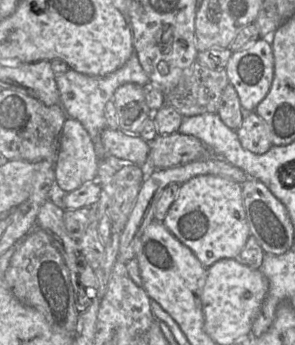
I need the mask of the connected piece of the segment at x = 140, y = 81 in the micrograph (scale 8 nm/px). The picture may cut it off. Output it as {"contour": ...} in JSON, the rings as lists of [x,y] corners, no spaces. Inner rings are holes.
{"contour":[[[135,50],[122,67],[105,76],[90,76],[69,68],[65,73],[57,74],[55,79],[60,92],[60,106],[67,117],[78,120],[88,132],[99,161],[108,156],[101,140],[101,133],[108,127],[105,118],[106,103],[112,100],[115,90],[125,83],[144,87],[149,82]]]}

